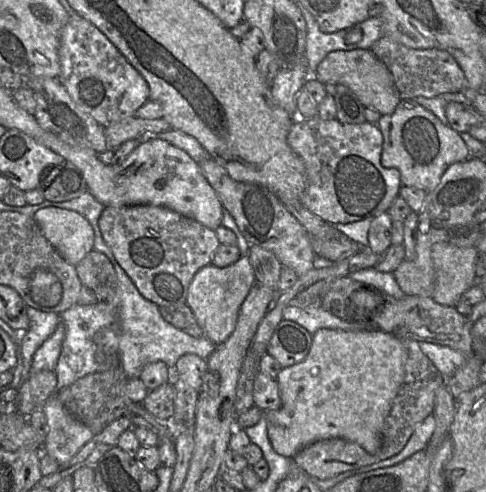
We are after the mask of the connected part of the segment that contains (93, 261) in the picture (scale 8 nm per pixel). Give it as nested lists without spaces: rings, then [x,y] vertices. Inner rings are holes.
[[[92,249],[75,269],[81,284],[94,292],[97,302],[113,300],[117,293],[117,277],[103,253]]]

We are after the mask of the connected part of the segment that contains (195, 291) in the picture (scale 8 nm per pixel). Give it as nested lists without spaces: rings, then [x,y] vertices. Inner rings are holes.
[[[246,253],[232,265],[218,268],[210,263],[194,275],[188,288],[186,305],[193,312],[204,337],[216,345],[228,339],[235,329],[242,303],[254,283],[255,275]]]

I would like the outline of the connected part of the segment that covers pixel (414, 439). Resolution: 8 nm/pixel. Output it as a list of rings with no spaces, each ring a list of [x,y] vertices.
[[[430,414],[415,429],[415,431],[409,438],[407,444],[398,454],[386,460],[382,460],[380,462],[355,469],[356,473],[354,473],[353,476],[356,474],[365,473],[380,468],[390,467],[402,462],[406,458],[412,456],[413,454],[417,453],[418,451],[426,447],[426,445],[430,441],[430,438],[433,435],[435,428],[436,428],[435,417],[433,414]]]

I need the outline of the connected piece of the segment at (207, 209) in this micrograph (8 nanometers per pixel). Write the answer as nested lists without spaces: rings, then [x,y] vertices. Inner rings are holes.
[[[157,136],[144,139],[119,165],[67,162],[81,171],[87,191],[105,207],[150,204],[169,208],[212,230],[222,225],[223,206],[199,164],[184,150]]]

